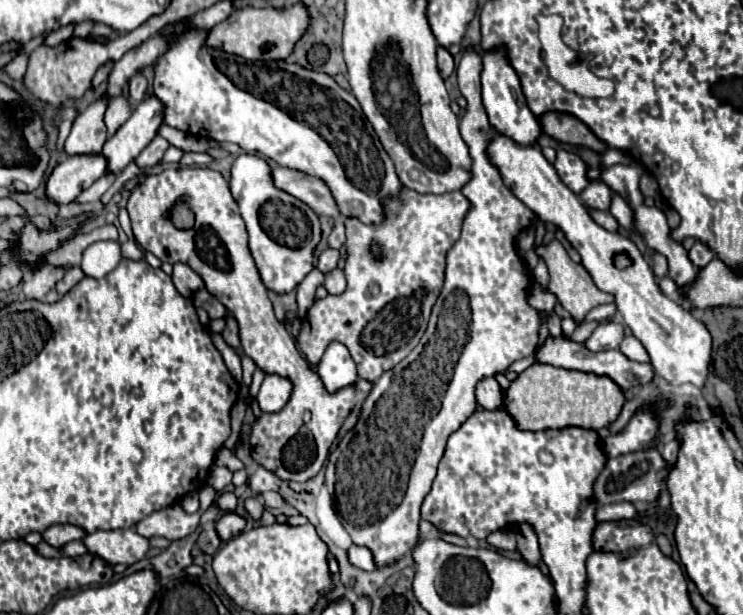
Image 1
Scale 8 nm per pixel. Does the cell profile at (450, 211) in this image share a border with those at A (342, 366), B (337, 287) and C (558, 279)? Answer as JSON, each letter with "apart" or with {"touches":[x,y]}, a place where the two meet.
{"A":{"touches":[348,351]},"B":{"touches":[345,285]},"C":"apart"}

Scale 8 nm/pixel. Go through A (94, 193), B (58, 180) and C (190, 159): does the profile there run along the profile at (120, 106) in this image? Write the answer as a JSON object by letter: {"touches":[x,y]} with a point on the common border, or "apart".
{"A":"apart","B":"apart","C":"apart"}

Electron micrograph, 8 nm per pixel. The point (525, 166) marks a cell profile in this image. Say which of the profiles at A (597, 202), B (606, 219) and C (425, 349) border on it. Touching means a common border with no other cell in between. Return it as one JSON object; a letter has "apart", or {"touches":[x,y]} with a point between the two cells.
{"A":{"touches":[582,202]},"B":{"touches":[598,223]},"C":{"touches":[504,182]}}

